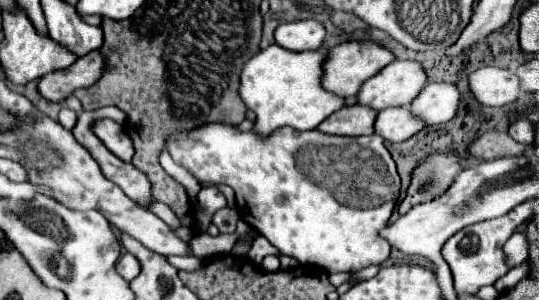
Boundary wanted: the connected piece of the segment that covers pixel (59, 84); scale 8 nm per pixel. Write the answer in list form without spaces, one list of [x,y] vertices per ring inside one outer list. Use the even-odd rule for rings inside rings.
[[[100,51],[88,53],[88,57],[80,57],[68,69],[42,77],[38,91],[52,103],[64,103],[76,89],[88,89],[90,85],[94,85],[94,81],[98,81],[102,75],[102,69],[104,59]]]

